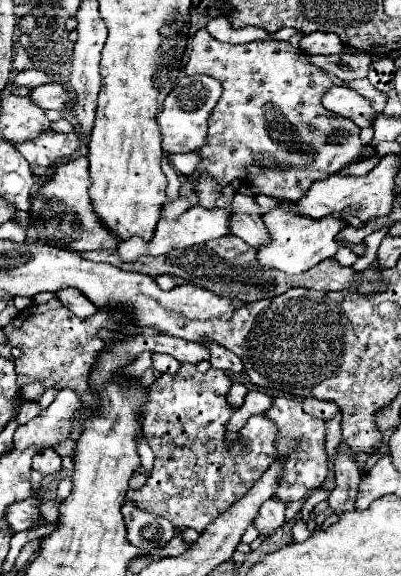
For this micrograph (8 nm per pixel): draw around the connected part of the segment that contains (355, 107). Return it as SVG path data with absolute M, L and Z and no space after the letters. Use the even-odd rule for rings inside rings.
M342 85L332 87L322 97L322 105L328 111L354 121L358 127L370 127L376 117L376 111L372 109L372 103L366 97L362 97L360 93L356 93L350 87L342 87Z

